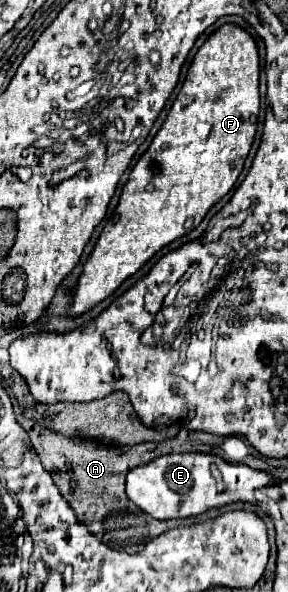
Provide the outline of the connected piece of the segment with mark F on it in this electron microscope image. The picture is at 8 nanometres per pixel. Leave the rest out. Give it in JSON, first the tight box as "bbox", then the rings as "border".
{"bbox":[67,24,259,318],"border":[[[223,24],[207,42],[197,50],[187,78],[169,108],[169,114],[155,134],[147,152],[139,158],[131,170],[129,180],[123,186],[115,214],[105,224],[99,240],[83,264],[83,272],[77,280],[77,288],[67,312],[69,318],[79,318],[81,314],[95,308],[107,296],[111,296],[119,286],[121,278],[135,274],[147,260],[153,258],[169,242],[189,234],[201,224],[209,208],[219,202],[237,182],[245,158],[251,150],[259,116],[259,54],[255,40],[243,28],[235,24]]]}

